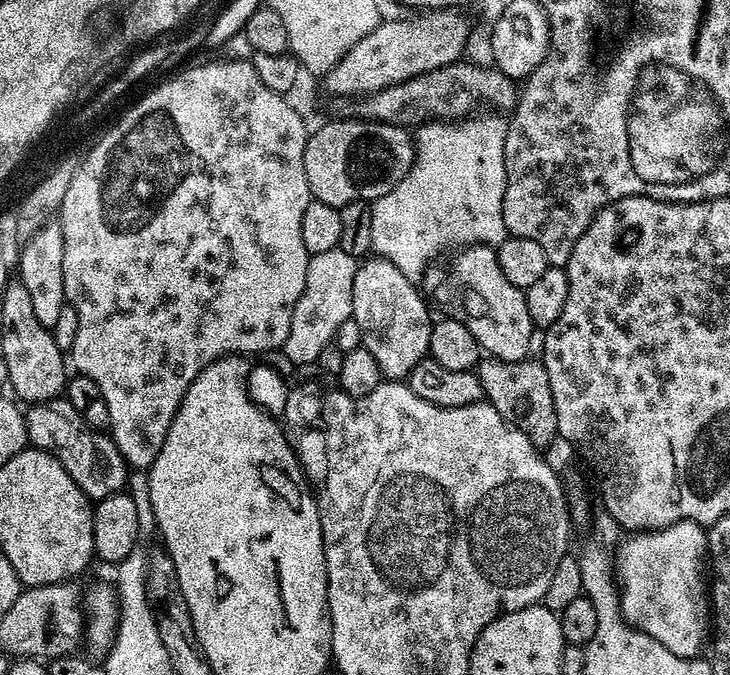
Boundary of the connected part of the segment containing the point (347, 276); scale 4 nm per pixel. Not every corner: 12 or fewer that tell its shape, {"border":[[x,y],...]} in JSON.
{"border":[[309,255],[290,334],[292,365],[317,363],[352,319],[357,257]]}

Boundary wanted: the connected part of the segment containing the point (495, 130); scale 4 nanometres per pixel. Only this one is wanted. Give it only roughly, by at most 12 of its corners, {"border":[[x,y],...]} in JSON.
{"border":[[500,114],[433,120],[372,252],[414,282],[439,252],[499,246]]}

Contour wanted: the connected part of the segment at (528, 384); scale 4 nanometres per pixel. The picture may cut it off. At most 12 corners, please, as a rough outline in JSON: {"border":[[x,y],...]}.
{"border":[[481,359],[484,400],[535,448],[558,440],[539,359]]}

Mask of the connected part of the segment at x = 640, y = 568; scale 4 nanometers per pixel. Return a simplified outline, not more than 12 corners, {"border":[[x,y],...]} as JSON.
{"border":[[705,525],[614,552],[624,621],[670,654],[710,636]]}

